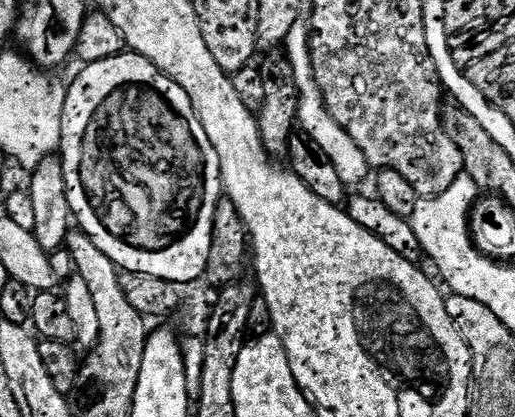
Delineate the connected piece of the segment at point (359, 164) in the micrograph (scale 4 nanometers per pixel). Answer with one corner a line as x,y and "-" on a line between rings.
305,20
298,21
296,27
292,27
292,31
288,31
288,39
284,43
286,60
292,63
296,75
298,125
301,132
303,129
303,134
306,137
316,139
317,145
322,148
324,155
328,155
328,159
332,159
336,171
340,171
340,179
344,184
347,187
354,187
354,185
360,184
369,173
371,176
372,167
368,163
368,159
364,159
364,151
360,151
360,147
356,147
352,135
348,135
348,131
344,131
344,127
340,127
340,123
336,123
336,119
332,119
332,115
326,109
324,95
314,78
314,64
310,54
310,31
311,28

